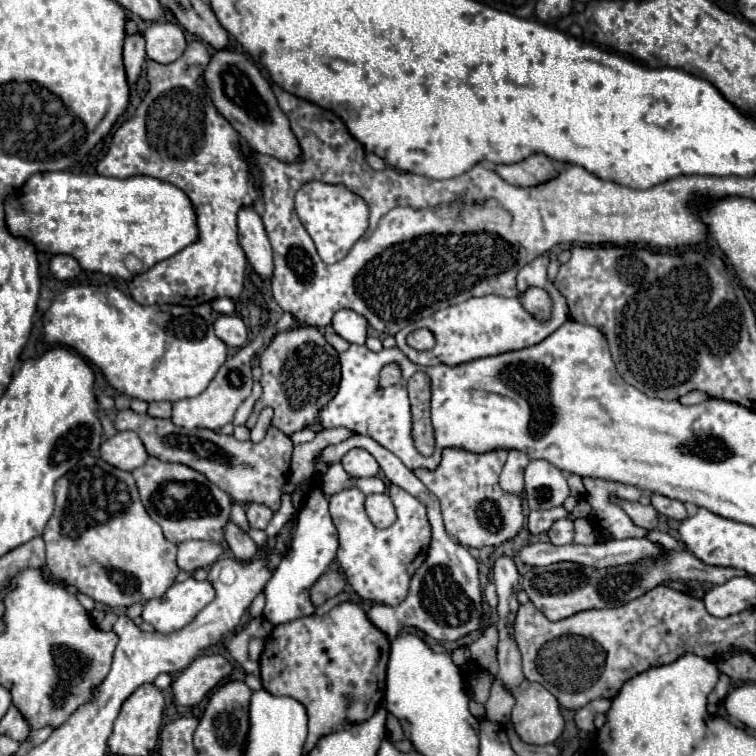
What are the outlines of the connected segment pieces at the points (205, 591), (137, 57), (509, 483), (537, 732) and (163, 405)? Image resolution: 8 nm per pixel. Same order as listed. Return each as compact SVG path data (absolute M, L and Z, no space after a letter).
M187 578L181 584L173 584L161 600L149 600L141 618L157 632L171 634L187 626L213 598L215 590L207 580L199 582L195 578Z
M141 34L127 36L125 48L123 48L123 62L125 62L125 74L129 84L137 84L141 76L141 68L145 64L145 40Z
M509 450L509 458L507 458L503 472L501 472L501 478L499 478L499 484L505 492L511 492L511 494L523 492L525 464L529 464L529 456L525 456L519 450Z
M523 680L515 688L513 726L527 744L551 744L563 732L563 716L557 698L537 682Z
M151 402L147 414L153 418L169 418L171 416L171 402Z

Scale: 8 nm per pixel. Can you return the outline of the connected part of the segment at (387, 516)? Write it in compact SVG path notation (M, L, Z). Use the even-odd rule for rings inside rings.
M371 494L371 496L367 496L365 510L367 510L367 516L371 518L371 522L377 528L387 528L397 518L389 494Z

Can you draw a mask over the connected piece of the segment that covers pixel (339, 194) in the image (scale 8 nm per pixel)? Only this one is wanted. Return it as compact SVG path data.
M307 182L303 186L303 198L297 198L297 214L313 238L317 252L325 264L339 262L351 246L367 230L367 204L345 186L331 186L323 182Z

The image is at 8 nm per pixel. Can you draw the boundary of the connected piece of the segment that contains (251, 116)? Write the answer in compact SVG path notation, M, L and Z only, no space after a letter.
M233 50L215 52L211 64L205 70L205 82L215 108L231 122L231 126L247 140L255 152L273 156L281 162L299 160L301 148L289 128L289 118L285 112L281 112L271 84L261 76L257 66L245 54Z

